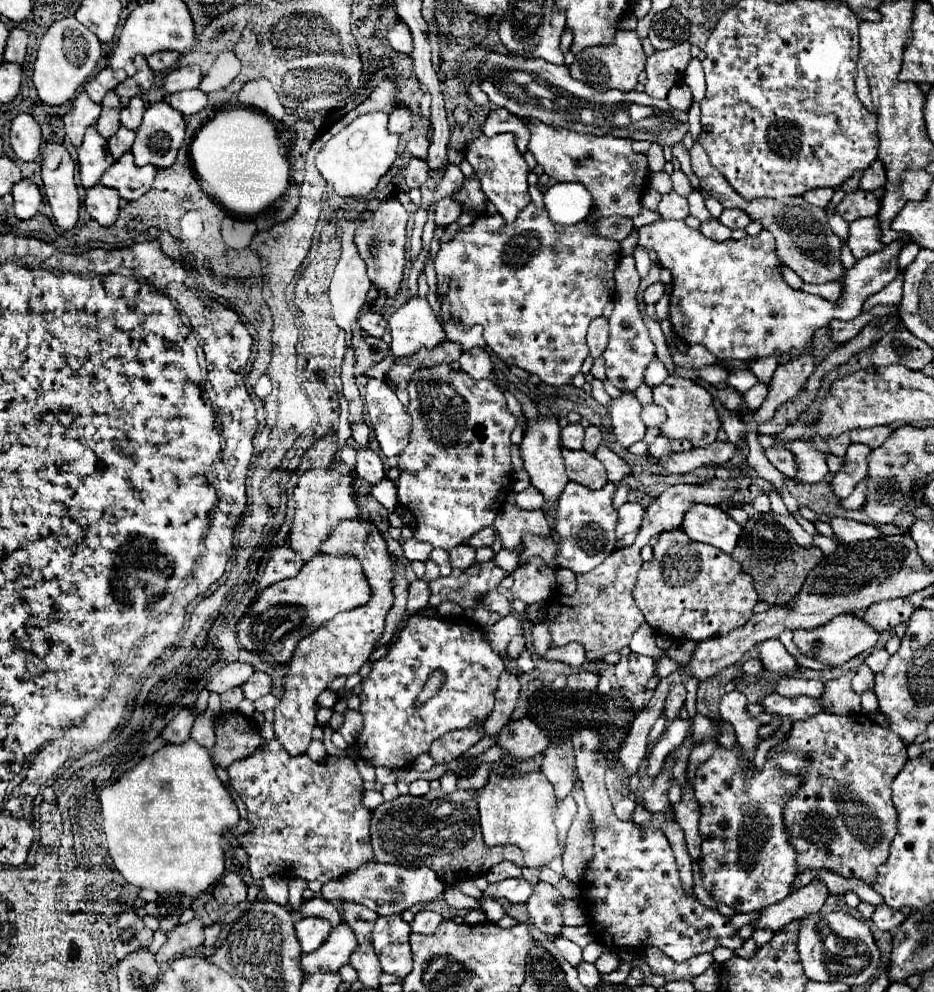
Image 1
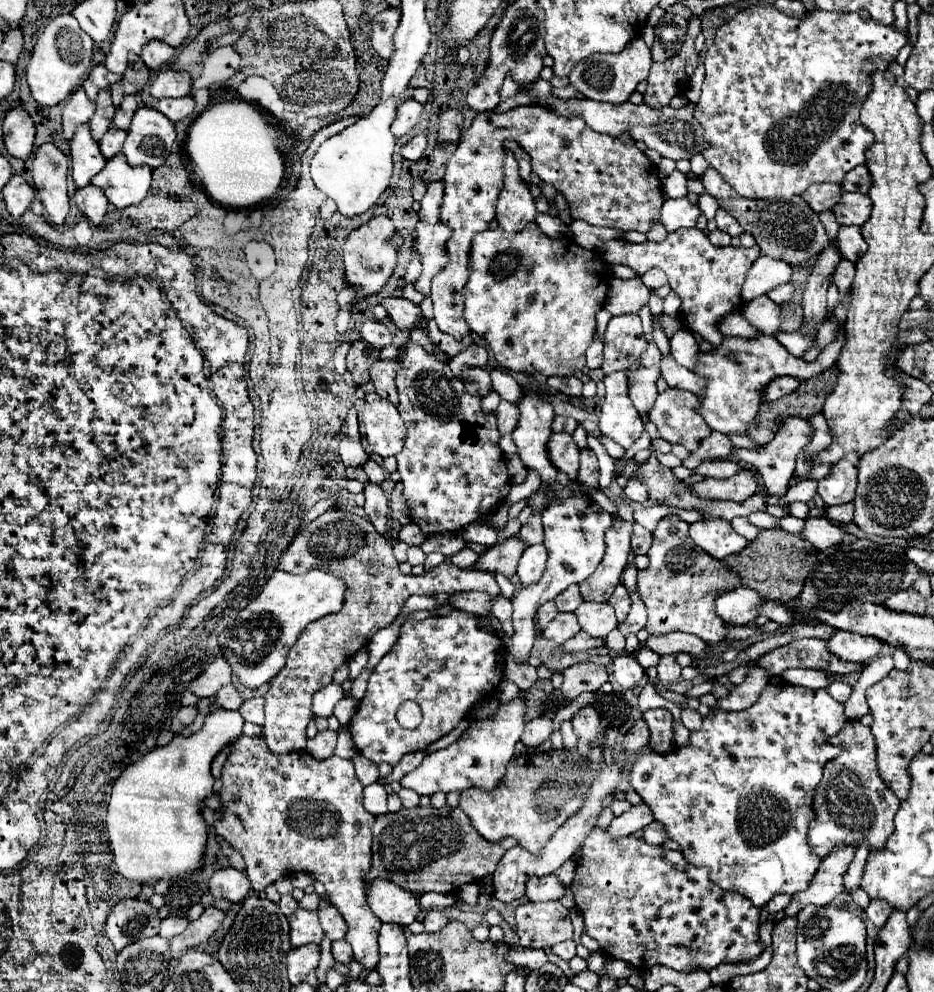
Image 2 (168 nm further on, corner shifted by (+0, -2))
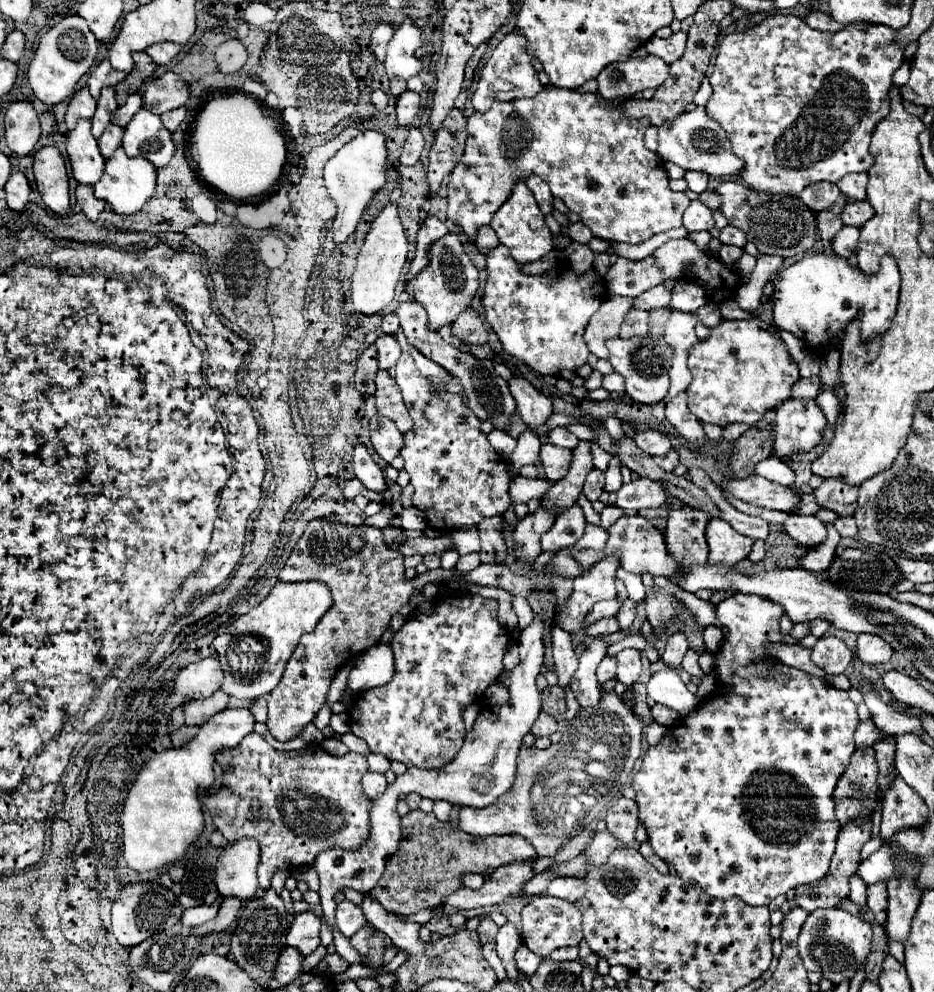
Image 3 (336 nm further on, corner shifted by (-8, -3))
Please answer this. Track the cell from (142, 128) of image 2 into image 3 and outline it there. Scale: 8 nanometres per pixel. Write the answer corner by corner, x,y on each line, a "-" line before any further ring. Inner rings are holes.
141,109
125,127
123,149
129,157
145,157
155,167
165,167
175,153
175,143
163,127
161,117
149,109

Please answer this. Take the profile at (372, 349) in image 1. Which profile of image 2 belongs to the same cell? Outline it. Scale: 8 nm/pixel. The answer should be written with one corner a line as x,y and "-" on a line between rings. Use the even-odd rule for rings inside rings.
359,340
351,346
351,350
347,354
347,370
351,372
353,382
357,386
369,382
369,366
377,360
379,360
379,350
375,350
367,342

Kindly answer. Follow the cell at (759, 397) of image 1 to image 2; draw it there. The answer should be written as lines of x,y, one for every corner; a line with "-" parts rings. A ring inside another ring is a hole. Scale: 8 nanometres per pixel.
783,376
783,378
775,378
771,386
767,386
765,390
765,400
779,400
791,392
795,392
799,388
801,380
797,378
789,378
789,376

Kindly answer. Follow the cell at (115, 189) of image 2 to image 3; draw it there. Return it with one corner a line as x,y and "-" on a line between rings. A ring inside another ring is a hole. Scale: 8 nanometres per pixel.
119,147
105,163
105,173
103,177
93,185
97,199
103,199
111,205
111,209
117,215
131,215
137,213
145,207
145,203
149,203
149,199
155,193
155,185
157,185
157,173
153,163
149,163
147,159
141,157
127,157
125,151

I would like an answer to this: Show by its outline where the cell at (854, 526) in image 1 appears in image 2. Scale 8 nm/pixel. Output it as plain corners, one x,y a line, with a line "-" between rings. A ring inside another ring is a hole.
807,518
805,528
801,532
801,538
811,542
817,550
835,546
837,542
841,542
843,536
845,532
839,526
831,524
827,518

